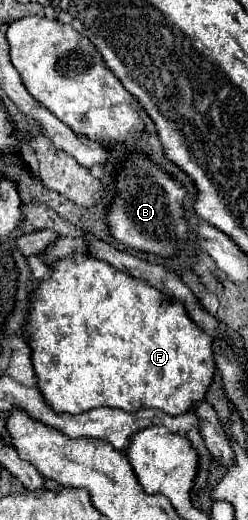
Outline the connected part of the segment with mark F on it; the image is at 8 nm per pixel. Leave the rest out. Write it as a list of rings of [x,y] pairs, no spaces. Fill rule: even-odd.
[[[76,255],[76,257],[64,257],[60,261],[56,261],[52,265],[54,273],[52,279],[42,281],[36,289],[36,301],[32,303],[30,309],[30,323],[26,325],[26,331],[30,335],[30,349],[32,349],[32,365],[38,377],[38,387],[44,395],[44,399],[48,401],[48,405],[56,411],[56,413],[86,413],[90,409],[96,407],[116,407],[128,413],[136,413],[142,407],[152,407],[152,409],[160,409],[168,415],[182,415],[186,411],[190,411],[196,403],[204,401],[204,395],[214,379],[216,373],[216,363],[214,363],[214,351],[212,351],[212,337],[208,333],[204,333],[186,313],[184,303],[174,301],[170,297],[166,297],[162,291],[158,291],[156,287],[148,285],[146,281],[140,279],[132,279],[130,275],[124,275],[122,271],[118,271],[116,267],[112,267],[106,261],[100,261],[96,257],[88,257],[88,255]]]

